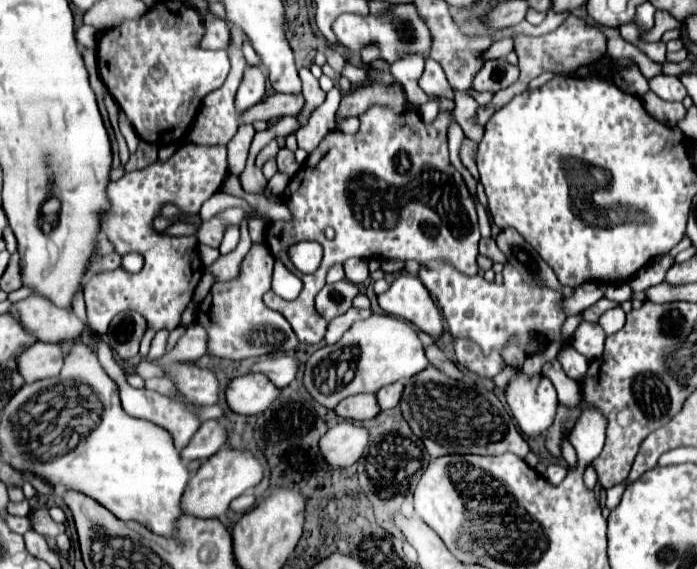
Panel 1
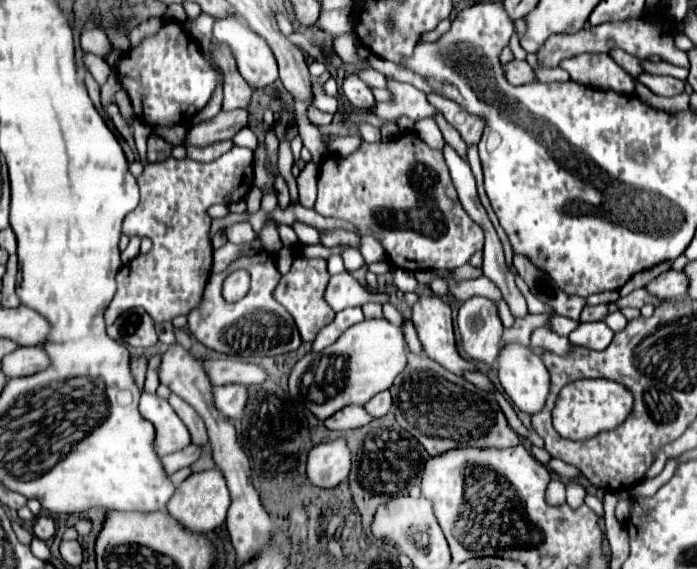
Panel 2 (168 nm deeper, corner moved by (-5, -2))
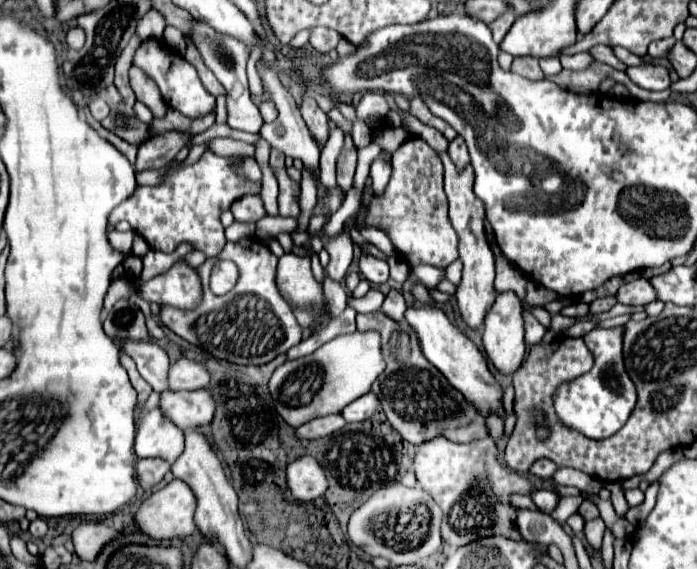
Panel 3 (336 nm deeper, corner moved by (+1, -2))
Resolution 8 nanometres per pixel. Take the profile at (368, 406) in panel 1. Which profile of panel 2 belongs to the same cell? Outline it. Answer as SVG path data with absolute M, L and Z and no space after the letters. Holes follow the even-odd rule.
M351 405L345 407L341 411L337 411L335 415L331 415L329 419L323 421L323 425L331 431L347 431L347 429L357 429L363 427L365 423L369 423L373 417L359 405Z

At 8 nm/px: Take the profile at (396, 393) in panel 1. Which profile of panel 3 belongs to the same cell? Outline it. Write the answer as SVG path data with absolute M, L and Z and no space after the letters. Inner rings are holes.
M367 393L361 399L355 399L355 403L347 405L341 411L341 415L347 421L351 421L351 423L353 421L365 421L365 419L369 419L377 411L377 407L379 407L379 399L375 397L375 393Z

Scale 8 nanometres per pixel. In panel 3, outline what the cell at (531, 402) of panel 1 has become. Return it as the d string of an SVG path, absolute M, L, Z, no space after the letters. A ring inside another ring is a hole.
M511 291L497 293L497 299L485 319L485 329L483 329L485 353L487 353L489 361L493 363L493 367L505 377L513 377L519 371L519 367L523 365L523 359L525 359L525 351L527 351L525 341L523 341L521 311L523 311L523 307L521 307L521 301L515 293L511 293Z

